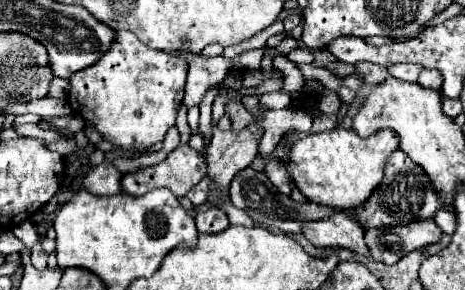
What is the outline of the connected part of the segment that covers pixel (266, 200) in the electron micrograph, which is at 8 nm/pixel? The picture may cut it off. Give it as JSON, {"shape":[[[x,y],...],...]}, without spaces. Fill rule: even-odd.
{"shape":[[[245,167],[241,169],[233,181],[231,181],[231,189],[229,189],[229,197],[231,197],[231,203],[239,209],[243,209],[257,225],[265,227],[265,229],[271,229],[271,231],[281,231],[281,233],[287,233],[287,235],[297,235],[303,231],[303,223],[307,221],[321,221],[321,219],[327,219],[335,213],[341,213],[343,209],[337,209],[337,207],[329,207],[329,205],[319,205],[315,201],[309,201],[305,199],[303,203],[291,199],[289,195],[283,195],[277,191],[277,187],[267,179],[265,173],[261,171],[255,171],[251,167]]]}

